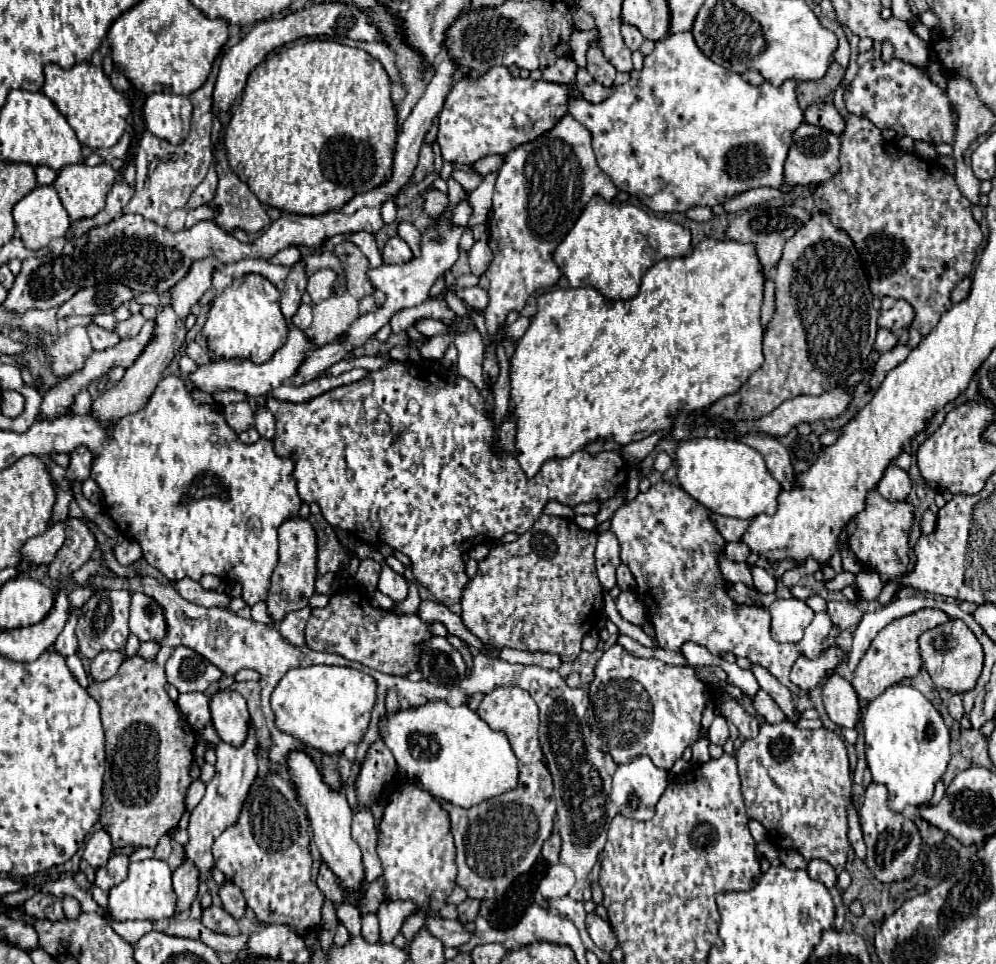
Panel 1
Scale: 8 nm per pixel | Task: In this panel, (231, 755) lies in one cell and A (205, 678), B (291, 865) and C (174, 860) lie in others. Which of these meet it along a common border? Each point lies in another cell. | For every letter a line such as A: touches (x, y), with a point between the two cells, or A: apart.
A: apart
B: touches (231, 825)
C: touches (182, 853)

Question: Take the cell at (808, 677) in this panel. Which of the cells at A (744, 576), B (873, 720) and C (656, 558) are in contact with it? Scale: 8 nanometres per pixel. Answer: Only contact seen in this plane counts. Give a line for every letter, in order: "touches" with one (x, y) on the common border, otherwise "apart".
A: apart
B: apart
C: touches (794, 682)

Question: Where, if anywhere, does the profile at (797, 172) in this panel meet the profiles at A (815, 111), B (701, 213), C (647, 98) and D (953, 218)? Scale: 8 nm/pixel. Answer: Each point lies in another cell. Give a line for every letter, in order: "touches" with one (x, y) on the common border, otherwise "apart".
A: touches (821, 128)
B: apart
C: touches (787, 151)
D: touches (838, 161)

